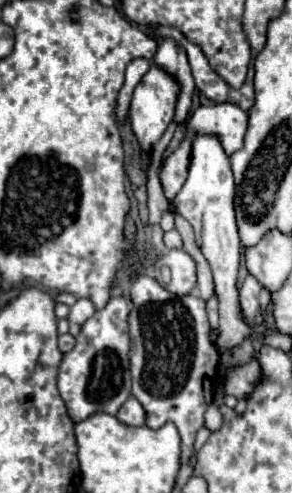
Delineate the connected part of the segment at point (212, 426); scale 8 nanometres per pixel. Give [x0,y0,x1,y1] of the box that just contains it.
[204,403,222,431]

